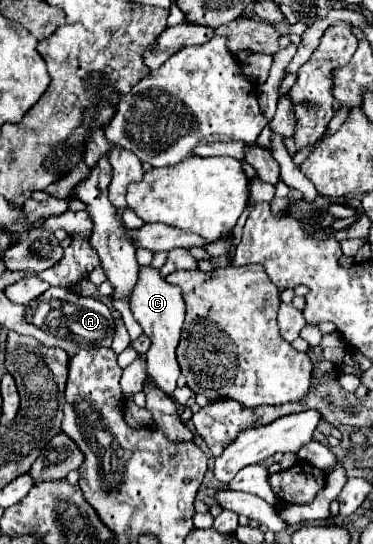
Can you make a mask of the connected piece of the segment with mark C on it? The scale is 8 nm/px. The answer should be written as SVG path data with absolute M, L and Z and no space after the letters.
M144 265L138 271L138 285L134 289L134 301L130 301L130 309L136 317L136 321L142 325L144 333L152 339L152 347L146 353L146 369L148 379L158 385L162 391L172 395L176 389L176 381L180 377L180 365L176 361L176 345L180 339L180 329L184 321L184 299L182 289L170 285L158 269Z

